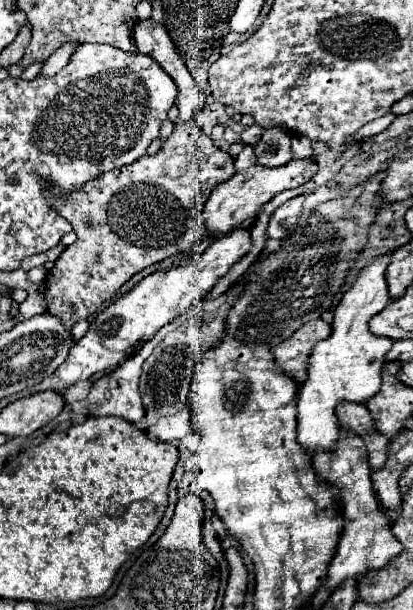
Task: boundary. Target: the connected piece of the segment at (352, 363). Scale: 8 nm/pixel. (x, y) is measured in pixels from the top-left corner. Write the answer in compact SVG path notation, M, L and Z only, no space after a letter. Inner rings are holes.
M393 252L377 254L369 266L365 266L351 288L341 296L341 302L333 314L331 336L319 340L307 360L307 380L299 386L297 392L297 438L299 444L313 456L317 448L329 450L333 442L339 438L339 422L335 416L335 406L341 400L347 402L367 402L369 396L377 394L381 386L381 366L385 362L385 354L393 346L391 338L375 336L369 330L369 318L383 310L391 302L385 282L385 268L389 266Z

